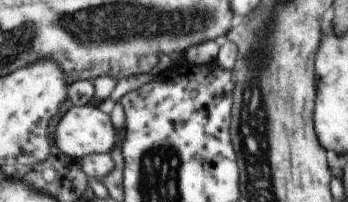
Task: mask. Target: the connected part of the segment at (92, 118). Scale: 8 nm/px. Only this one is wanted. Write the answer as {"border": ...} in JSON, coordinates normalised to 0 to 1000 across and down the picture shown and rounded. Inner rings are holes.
{"border":[[[204,525],[158,634],[158,718],[204,782],[241,787],[325,748],[336,653],[313,569],[279,525]]]}

